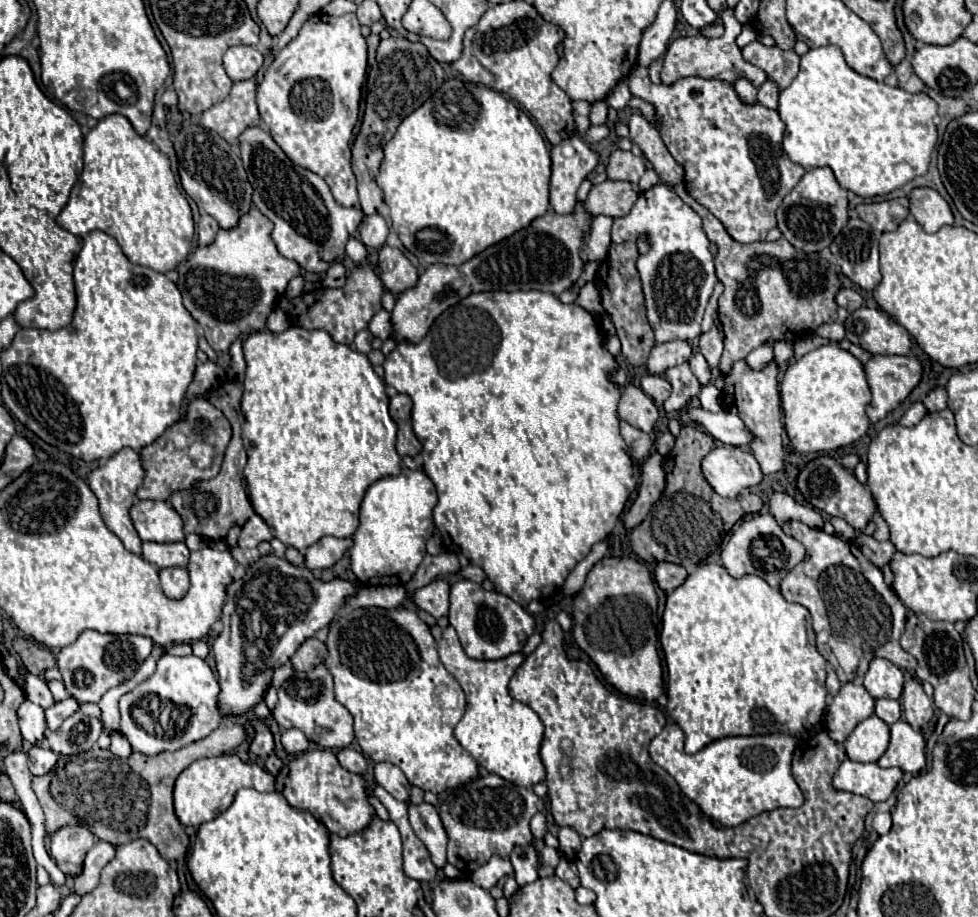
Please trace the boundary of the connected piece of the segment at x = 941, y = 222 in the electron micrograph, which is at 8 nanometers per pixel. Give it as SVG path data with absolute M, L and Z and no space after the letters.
M914 188L910 194L910 214L926 232L938 232L946 224L954 224L948 202L932 188Z

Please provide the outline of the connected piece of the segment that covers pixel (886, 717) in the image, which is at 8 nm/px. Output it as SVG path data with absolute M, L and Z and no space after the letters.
M876 700L876 712L874 712L880 720L884 720L888 726L892 726L894 722L900 720L900 704L898 700Z

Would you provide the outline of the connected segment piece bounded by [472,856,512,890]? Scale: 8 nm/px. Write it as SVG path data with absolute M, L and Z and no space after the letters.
M494 856L486 866L480 866L474 874L472 874L472 882L476 882L480 888L490 890L492 886L496 886L502 878L512 876L512 866L508 860L502 860L498 856Z

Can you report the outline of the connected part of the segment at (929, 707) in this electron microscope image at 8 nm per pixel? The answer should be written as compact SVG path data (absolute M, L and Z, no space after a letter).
M906 680L904 690L902 690L902 704L904 704L904 716L906 722L914 728L920 730L922 724L930 722L934 716L934 702L926 692L922 690L918 680Z

